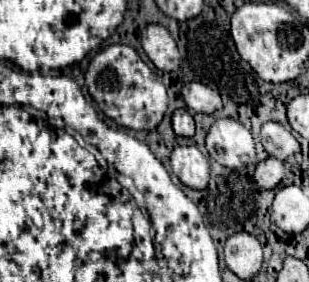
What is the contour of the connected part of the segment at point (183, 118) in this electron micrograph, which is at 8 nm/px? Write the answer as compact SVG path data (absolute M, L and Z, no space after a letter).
M175 110L173 112L173 130L177 136L191 138L195 134L195 122L193 116L187 110Z

